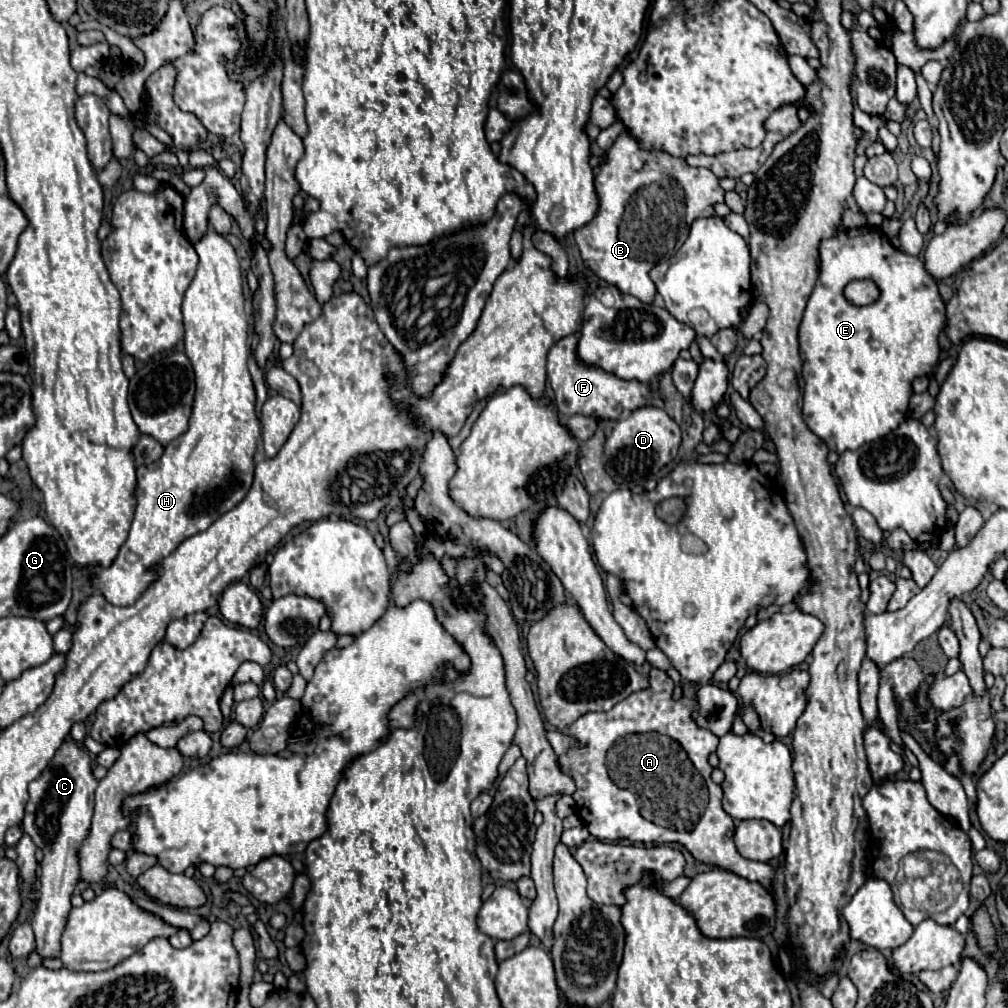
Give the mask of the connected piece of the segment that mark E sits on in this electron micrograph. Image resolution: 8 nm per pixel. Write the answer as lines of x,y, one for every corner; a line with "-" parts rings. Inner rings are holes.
866,226
864,228
842,230
836,236
828,238
828,240
822,240
820,242
820,274
818,274
816,286
810,294
810,300
806,304
804,318
802,318
802,324
800,324
800,354
802,354
802,360
804,360
802,376
808,382
804,386
804,420
806,420
808,428
812,428
812,432
816,432
816,436
820,436
828,444
828,448
838,452
838,454
842,454
846,450
856,450
866,442
872,442
880,436
886,436
886,434
894,432
900,426
900,422
906,420
906,416
908,416
908,402
910,402
910,396
912,396
912,380
918,378
918,376
930,374
932,368
938,362
938,354
940,354
938,336
940,336
942,326
944,326
944,300
938,292
936,280
926,272
924,262
918,256
910,256
910,254
894,248
878,230
872,230
872,228
866,228
-
864,278
870,278
870,280
878,282
878,286
882,286
882,296
874,304
854,306
844,298
844,288
846,288
848,282
864,280

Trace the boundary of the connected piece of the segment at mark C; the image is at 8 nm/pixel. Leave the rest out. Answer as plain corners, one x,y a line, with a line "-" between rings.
66,740
50,766
42,772
38,780
34,780
30,800
26,804
26,816
22,820
24,832
34,840
38,848
44,850
44,858
40,862
42,868
42,898
38,902
36,914
32,918
32,928
36,934
36,950
42,958
58,958
60,956
60,936
72,908
70,896
80,882
80,848
84,838
90,832
90,820
94,810
94,790
96,778
90,770
88,752
78,748
74,740

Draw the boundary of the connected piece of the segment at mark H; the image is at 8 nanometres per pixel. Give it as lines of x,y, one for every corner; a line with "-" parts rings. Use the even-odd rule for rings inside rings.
208,228
206,234
194,242
194,250
200,258
198,270
194,280
190,282
182,314
184,314
184,328
186,328
186,356
190,358
196,374
196,398
190,416
190,428
172,440
162,458
150,466
138,466
138,506
134,512
134,520
128,532
126,542
122,544
118,558
110,568
94,568
92,584
116,606
134,604
144,588
156,578
154,566
158,560
168,556
180,542
194,536
196,532
206,530
214,524
220,516
230,512
244,496
248,494
252,480
254,480
254,456
258,450
260,440
260,418
256,414
256,390
248,372
248,320
244,312
244,278
240,270
238,256
234,248
226,242
222,234

